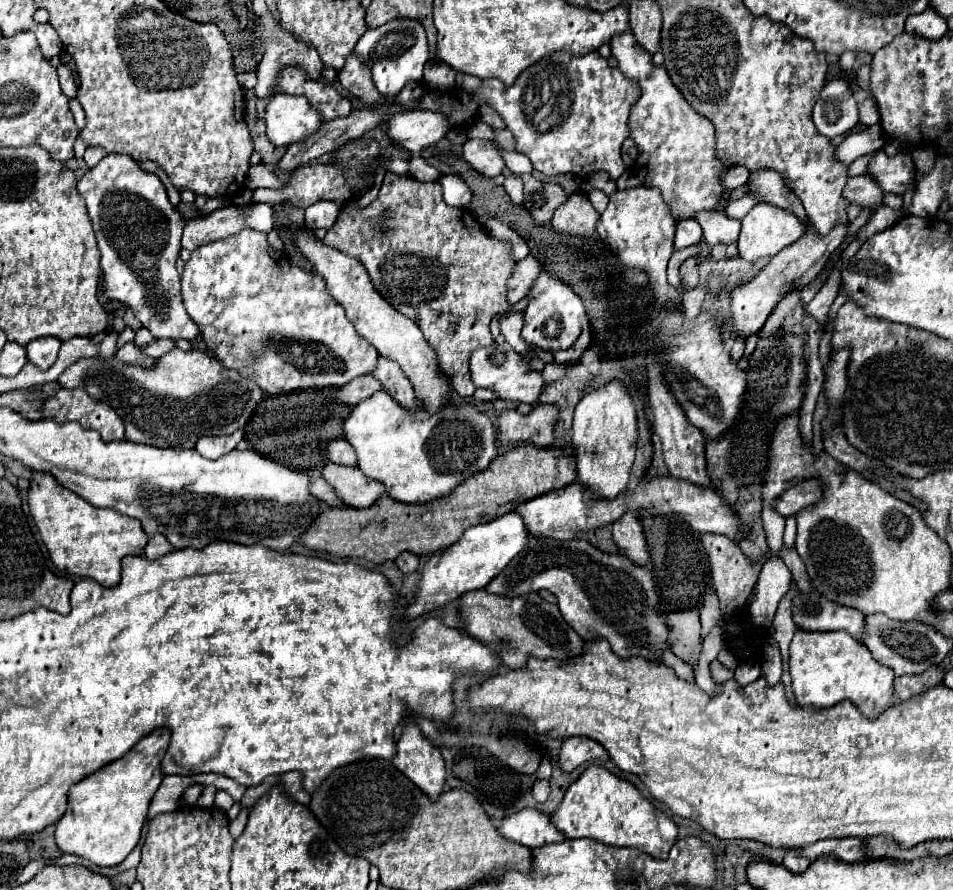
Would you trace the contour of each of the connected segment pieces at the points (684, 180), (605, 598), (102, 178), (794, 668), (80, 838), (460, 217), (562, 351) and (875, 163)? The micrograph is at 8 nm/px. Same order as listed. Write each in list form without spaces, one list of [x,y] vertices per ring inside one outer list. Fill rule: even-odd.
[[[631,29],[615,33],[609,45],[613,57],[619,61],[619,71],[639,81],[641,87],[641,97],[631,111],[629,127],[631,139],[641,151],[637,169],[645,171],[643,185],[657,187],[677,219],[691,219],[697,211],[715,209],[725,191],[721,187],[721,173],[727,165],[715,155],[715,133],[711,123],[693,111],[683,95],[679,95],[679,89],[671,83],[663,67],[653,67],[651,55],[639,47]]]
[[[533,539],[535,543],[529,543],[511,563],[507,569],[503,569],[485,589],[495,595],[503,597],[519,597],[529,591],[541,591],[547,589],[559,599],[559,611],[563,619],[583,637],[593,639],[597,635],[605,637],[613,651],[619,657],[631,657],[641,655],[649,661],[659,661],[659,655],[669,649],[667,643],[667,625],[663,619],[655,613],[657,605],[657,593],[655,593],[655,581],[647,567],[633,565],[625,555],[607,555],[599,551],[597,547],[589,545],[581,539],[571,541],[555,541],[555,539]]]
[[[111,153],[79,179],[77,189],[85,199],[87,215],[97,235],[105,295],[127,303],[153,337],[195,339],[199,327],[195,327],[181,303],[181,283],[175,267],[185,217],[171,205],[159,177],[143,171],[129,155]]]
[[[797,631],[789,645],[789,675],[799,705],[835,705],[849,699],[865,711],[869,719],[891,705],[893,671],[879,665],[867,647],[851,639],[845,631],[829,631],[827,635],[807,635],[807,631]]]
[[[165,727],[155,729],[121,759],[111,761],[71,787],[69,807],[55,825],[55,843],[61,853],[85,857],[99,867],[115,867],[133,851],[139,843],[149,803],[163,781],[161,759],[167,751],[169,735]]]
[[[395,173],[385,175],[379,195],[369,207],[357,209],[355,201],[347,203],[341,209],[335,227],[327,231],[323,243],[363,263],[379,295],[399,313],[417,321],[427,343],[437,351],[441,369],[453,379],[453,389],[461,397],[471,397],[475,393],[475,385],[471,383],[467,359],[475,347],[493,343],[489,323],[493,317],[509,309],[505,285],[515,267],[515,261],[509,257],[509,245],[493,239],[469,209],[449,207],[443,201],[443,187],[439,181],[421,183],[411,175]],[[379,219],[385,229],[373,227],[373,223],[379,223]]]
[[[541,271],[533,287],[529,289],[527,299],[529,299],[529,305],[523,311],[525,325],[521,331],[521,339],[531,347],[549,351],[557,365],[579,363],[583,353],[593,345],[593,327],[579,295],[573,293],[573,289],[559,277],[547,271]]]
[[[881,149],[873,159],[869,159],[867,175],[875,179],[881,191],[903,195],[909,181],[913,181],[913,159],[909,153],[887,157]]]

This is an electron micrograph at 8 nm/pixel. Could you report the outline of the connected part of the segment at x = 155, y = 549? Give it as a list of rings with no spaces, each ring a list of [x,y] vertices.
[[[155,533],[155,535],[149,539],[147,547],[145,547],[145,557],[147,557],[147,559],[157,559],[157,557],[167,555],[167,553],[171,553],[171,551],[175,551],[175,549],[171,547],[171,543],[167,543],[167,539],[163,539],[163,535]]]

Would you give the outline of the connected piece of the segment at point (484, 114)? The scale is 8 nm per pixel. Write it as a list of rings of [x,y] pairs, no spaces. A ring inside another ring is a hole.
[[[483,105],[483,107],[481,107],[479,117],[481,117],[481,121],[485,121],[487,125],[491,125],[493,129],[505,129],[503,119],[501,119],[501,117],[491,109],[491,107],[487,107],[487,105]]]

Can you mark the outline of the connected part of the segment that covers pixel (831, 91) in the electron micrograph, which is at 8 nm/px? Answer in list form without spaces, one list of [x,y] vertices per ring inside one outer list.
[[[831,79],[825,83],[813,107],[813,123],[827,139],[843,135],[859,123],[859,107],[847,81]]]

